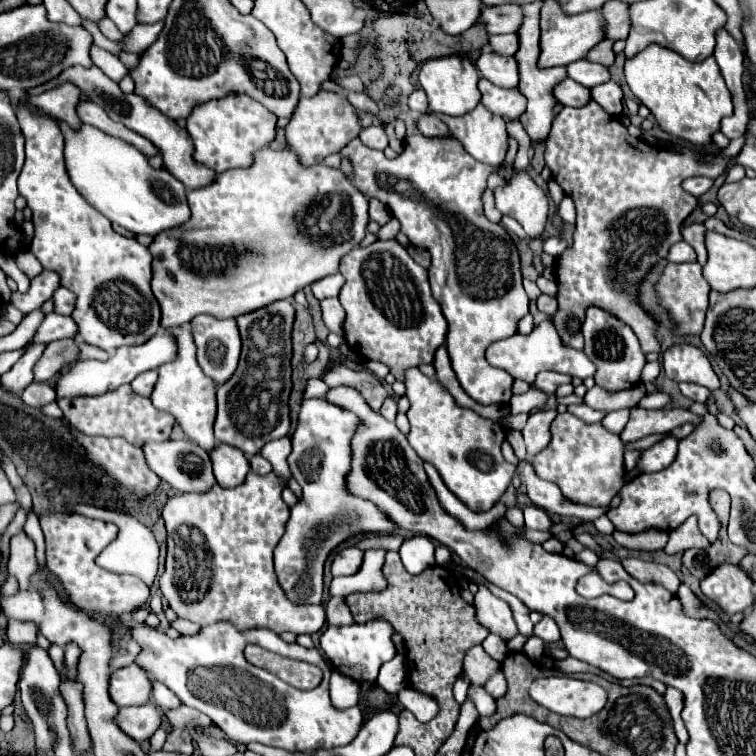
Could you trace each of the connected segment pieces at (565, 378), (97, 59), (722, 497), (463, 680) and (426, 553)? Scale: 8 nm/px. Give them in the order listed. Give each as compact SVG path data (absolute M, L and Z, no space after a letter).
M540 372L536 378L536 386L546 390L546 392L554 392L556 386L572 382L572 376L568 374L560 374L560 372Z
M92 46L92 60L114 82L120 82L120 78L124 78L124 74L128 74L128 68L120 62L118 56L114 56L98 46Z
M712 490L710 492L710 504L716 510L716 514L722 518L722 528L726 528L726 492L724 490Z
M460 676L453 686L453 695L456 701L462 705L466 700L467 690L470 686L470 680L466 676Z
M412 536L404 540L400 548L402 564L410 574L420 574L426 568L434 566L434 544L430 538L424 536Z

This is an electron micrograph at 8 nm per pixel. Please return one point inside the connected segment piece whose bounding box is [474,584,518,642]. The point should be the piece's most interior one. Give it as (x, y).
(493, 613)

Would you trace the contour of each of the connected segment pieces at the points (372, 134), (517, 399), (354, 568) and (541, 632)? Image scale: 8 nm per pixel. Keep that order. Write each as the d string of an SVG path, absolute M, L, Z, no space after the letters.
M372 124L368 128L364 128L358 136L366 146L374 148L374 150L384 150L388 146L388 138L386 138L386 132L380 124Z
M530 388L526 394L512 396L508 408L510 408L510 414L522 414L522 412L530 414L530 412L538 410L544 402L546 402L546 394L536 388Z
M346 548L336 554L332 562L332 576L352 576L360 570L364 560L364 550L360 548Z
M542 616L542 620L538 624L534 624L532 636L544 640L544 644L550 644L550 642L558 642L560 640L560 630L558 630L556 622L550 616Z

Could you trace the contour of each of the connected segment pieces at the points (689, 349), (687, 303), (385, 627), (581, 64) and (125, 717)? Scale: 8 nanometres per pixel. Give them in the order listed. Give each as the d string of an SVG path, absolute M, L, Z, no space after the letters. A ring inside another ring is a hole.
M674 344L662 354L662 368L670 380L696 382L716 390L720 386L706 354L692 344Z
M698 262L692 264L668 264L658 282L658 296L664 308L670 312L670 320L678 326L676 334L700 334L704 326L704 316L708 308L710 286L702 276L702 266Z
M374 618L364 624L328 626L320 636L320 646L324 650L324 656L334 664L338 672L358 682L374 682L380 666L396 656L392 634L394 634L394 628L390 626L390 622Z
M576 60L566 66L568 76L576 82L580 82L586 88L594 88L598 84L604 84L610 80L610 70L606 66L588 62L588 60Z
M148 702L142 706L120 708L116 722L128 736L132 736L138 742L144 742L160 728L162 716L164 712L156 704Z

